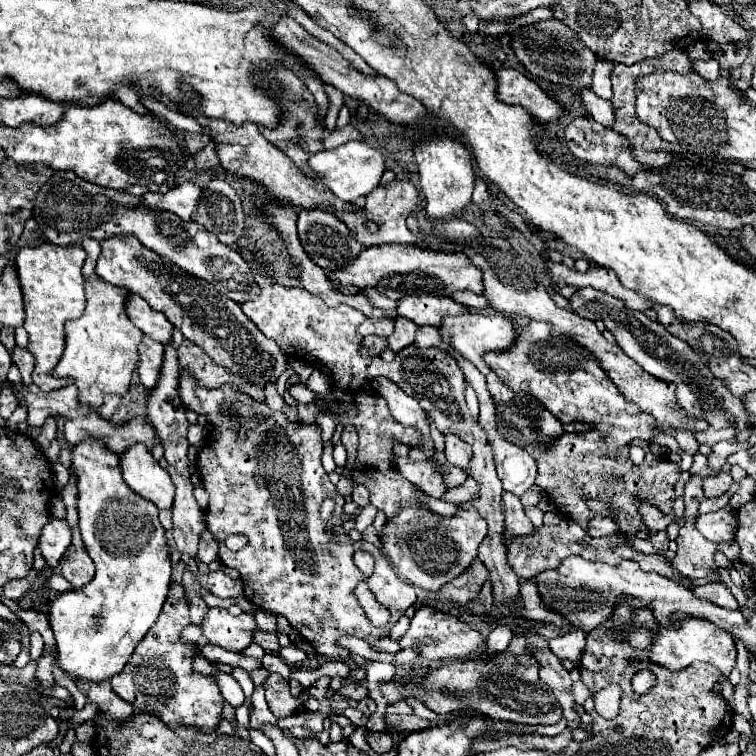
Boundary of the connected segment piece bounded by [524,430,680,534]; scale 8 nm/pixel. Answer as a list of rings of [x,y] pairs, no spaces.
[[[600,430],[580,432],[580,434],[562,434],[552,446],[540,450],[540,448],[526,448],[528,454],[532,454],[538,462],[538,478],[536,484],[548,494],[552,504],[562,512],[564,518],[574,520],[584,530],[588,530],[588,520],[594,516],[586,508],[586,498],[596,498],[602,502],[612,504],[618,512],[614,520],[620,524],[620,528],[628,534],[636,534],[636,530],[646,530],[642,524],[642,518],[636,508],[636,500],[650,500],[654,506],[658,506],[664,514],[670,512],[672,506],[666,506],[666,502],[674,500],[674,482],[680,476],[680,468],[676,462],[658,458],[650,452],[648,442],[638,440],[636,442],[644,452],[646,458],[640,466],[636,466],[630,460],[630,446],[622,448],[610,448],[604,440],[604,434]]]

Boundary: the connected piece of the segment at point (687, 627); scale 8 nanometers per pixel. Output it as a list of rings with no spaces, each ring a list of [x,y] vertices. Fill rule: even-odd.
[[[688,618],[682,622],[680,628],[660,626],[656,632],[650,632],[648,628],[638,628],[638,630],[630,630],[630,632],[624,630],[622,636],[626,636],[626,634],[628,634],[628,640],[634,648],[648,650],[652,662],[658,662],[658,664],[662,664],[674,672],[688,668],[696,660],[716,666],[724,676],[730,676],[730,672],[736,668],[736,646],[734,646],[730,632],[718,628],[710,620]]]

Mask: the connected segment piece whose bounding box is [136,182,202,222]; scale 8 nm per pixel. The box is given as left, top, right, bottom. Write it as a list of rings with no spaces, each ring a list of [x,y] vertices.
[[[184,182],[184,184],[178,184],[176,188],[168,190],[166,194],[146,192],[142,196],[142,202],[136,204],[136,208],[144,206],[148,210],[166,210],[188,222],[198,204],[200,194],[202,194],[202,188],[198,188],[192,182]]]

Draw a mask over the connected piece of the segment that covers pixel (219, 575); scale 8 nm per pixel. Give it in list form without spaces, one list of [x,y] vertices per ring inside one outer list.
[[[222,570],[208,574],[208,590],[218,598],[238,598],[242,594],[242,582],[232,580]]]

